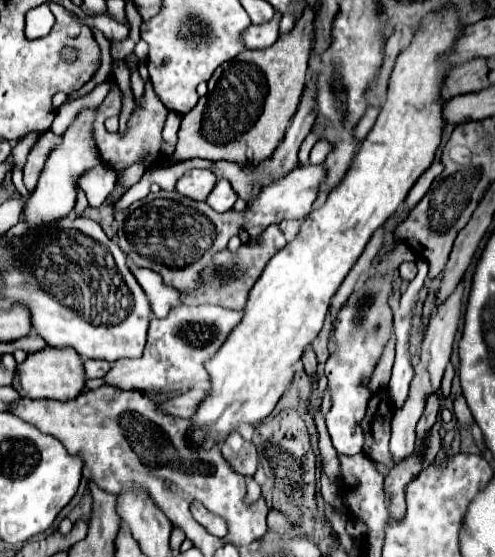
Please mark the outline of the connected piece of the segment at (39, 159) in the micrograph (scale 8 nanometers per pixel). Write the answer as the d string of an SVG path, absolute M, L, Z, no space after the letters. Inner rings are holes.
M46 132L42 134L42 138L36 142L36 146L32 148L32 152L28 154L28 162L24 166L24 184L26 188L32 192L42 170L44 170L44 164L46 164L46 158L50 154L52 148L60 146L60 136L56 136L54 132Z

